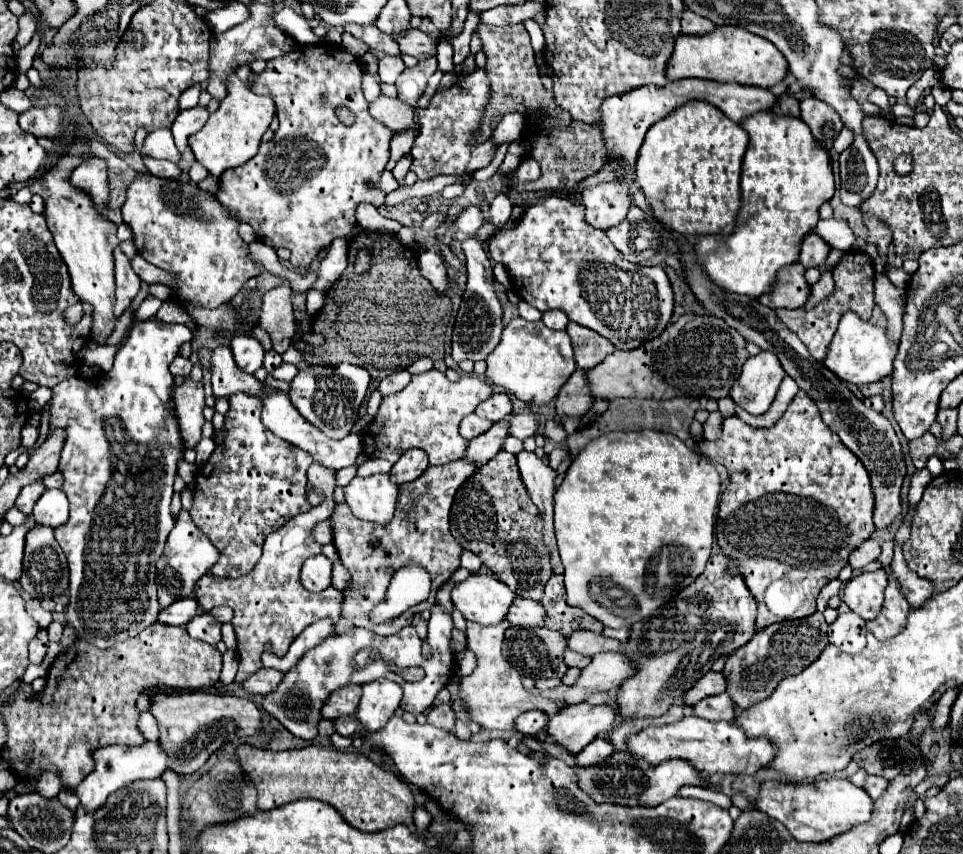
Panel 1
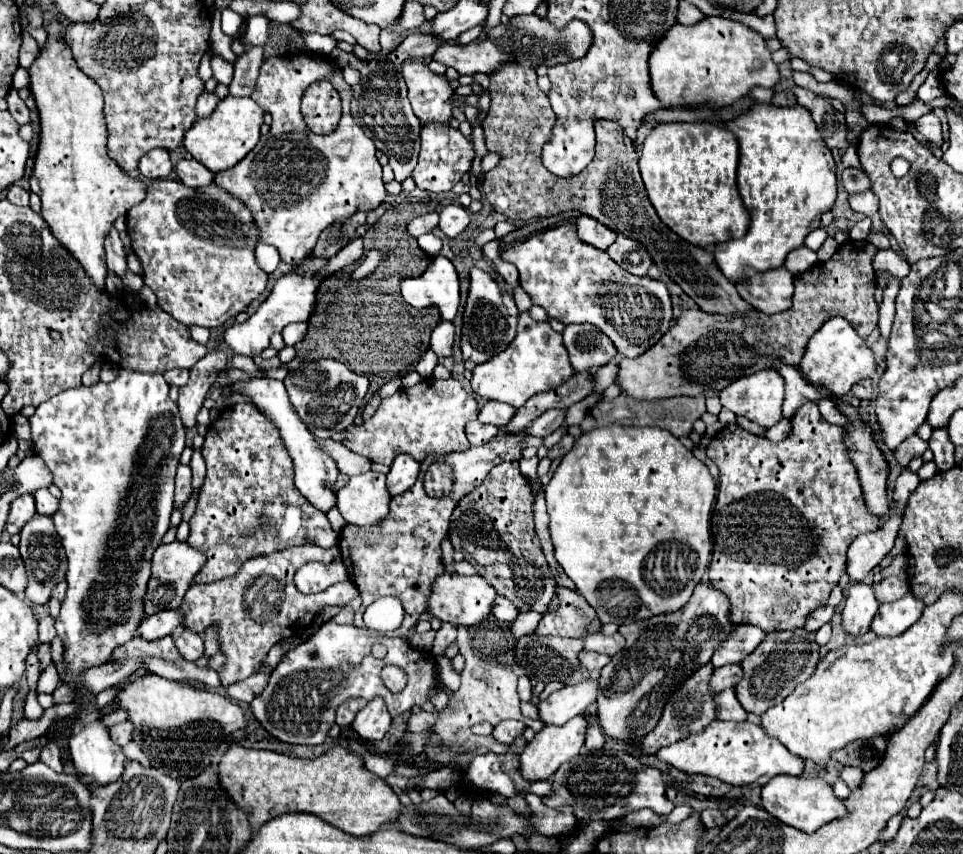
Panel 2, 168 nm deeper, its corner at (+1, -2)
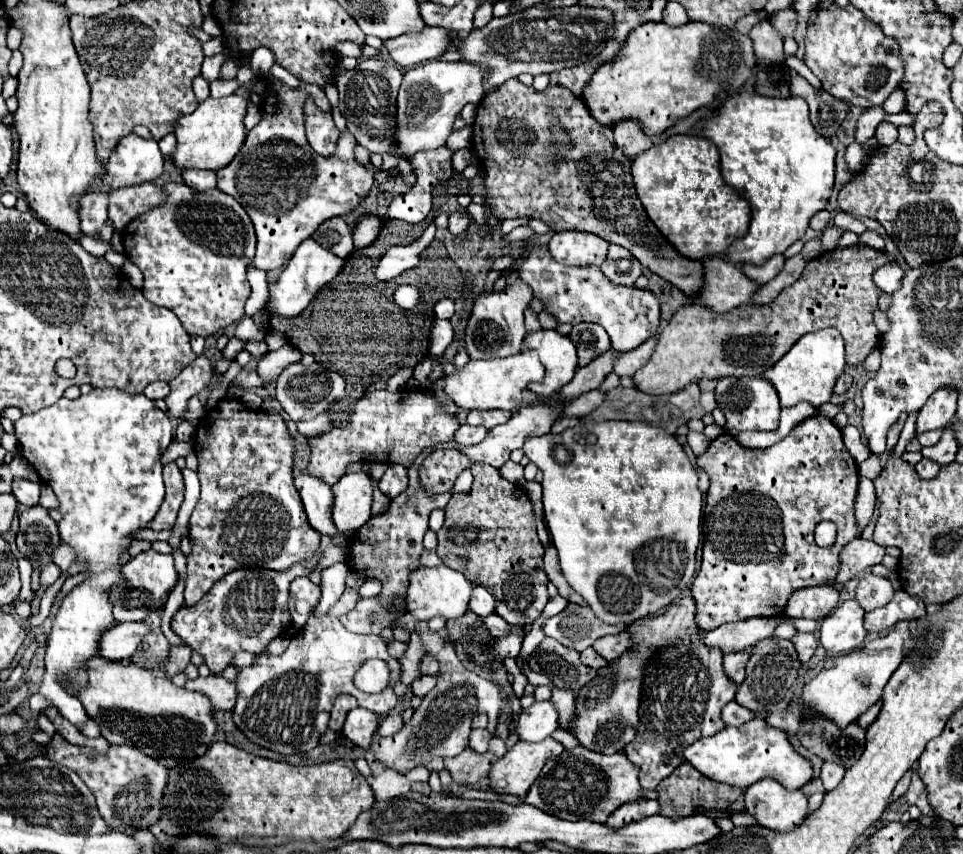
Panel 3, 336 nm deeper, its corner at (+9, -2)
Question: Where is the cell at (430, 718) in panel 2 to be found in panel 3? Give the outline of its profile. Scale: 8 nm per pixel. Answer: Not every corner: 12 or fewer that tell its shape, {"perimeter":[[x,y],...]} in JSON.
{"perimeter":[[393,712],[379,724],[381,736],[393,736],[403,728],[403,716]]}

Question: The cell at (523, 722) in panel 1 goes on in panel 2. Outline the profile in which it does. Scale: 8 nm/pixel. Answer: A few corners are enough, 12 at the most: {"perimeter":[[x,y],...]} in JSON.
{"perimeter":[[505,720],[491,736],[501,744],[511,744],[523,734],[523,722]]}

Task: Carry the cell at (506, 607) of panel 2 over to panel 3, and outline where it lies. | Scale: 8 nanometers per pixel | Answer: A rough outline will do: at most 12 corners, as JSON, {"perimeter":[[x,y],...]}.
{"perimeter":[[475,586],[471,606],[479,616],[495,612],[495,598],[483,586]]}

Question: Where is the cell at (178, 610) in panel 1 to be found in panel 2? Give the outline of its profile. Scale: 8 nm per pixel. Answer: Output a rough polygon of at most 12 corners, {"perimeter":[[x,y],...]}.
{"perimeter":[[179,610],[145,616],[137,636],[157,640],[181,632]]}

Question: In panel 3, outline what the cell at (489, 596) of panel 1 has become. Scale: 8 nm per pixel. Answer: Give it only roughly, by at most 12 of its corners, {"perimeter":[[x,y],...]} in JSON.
{"perimeter":[[447,566],[411,576],[407,610],[417,620],[457,620],[475,584]]}

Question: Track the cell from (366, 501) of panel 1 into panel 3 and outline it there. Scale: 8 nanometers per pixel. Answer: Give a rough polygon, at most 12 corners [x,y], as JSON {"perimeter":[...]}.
{"perimeter":[[367,472],[333,484],[333,522],[355,532],[371,518]]}

